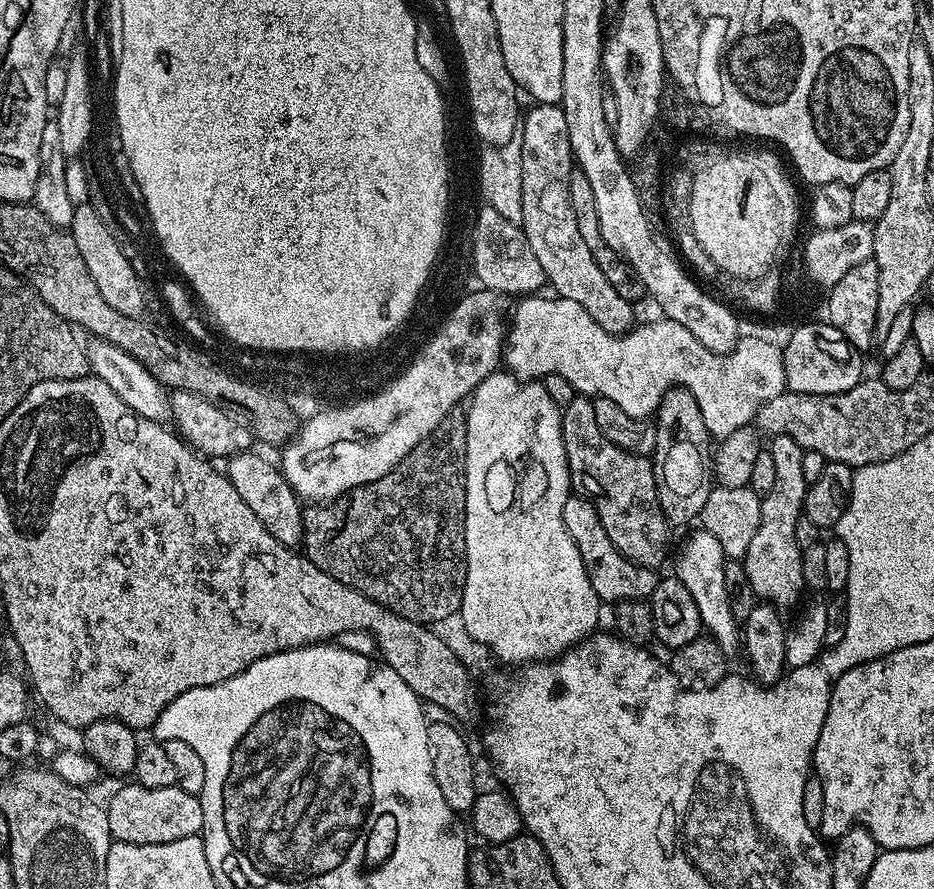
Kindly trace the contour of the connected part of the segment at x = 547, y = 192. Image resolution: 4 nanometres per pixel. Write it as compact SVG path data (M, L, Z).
M536 104L525 111L518 132L520 161L522 162L522 227L530 250L542 265L544 279L552 284L556 296L578 302L598 326L617 334L633 327L633 305L606 282L606 274L598 270L594 254L586 246L578 230L578 218L570 206L568 180L574 171L570 134L566 130L566 114L554 104Z

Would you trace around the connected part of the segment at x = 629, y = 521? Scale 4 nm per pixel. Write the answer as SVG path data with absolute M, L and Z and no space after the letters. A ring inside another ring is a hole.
M577 394L562 408L560 421L572 483L592 501L606 534L610 534L610 542L614 542L616 549L630 562L643 568L659 569L670 525L660 509L651 459L614 446L614 442L602 434L596 421L595 403L589 397Z

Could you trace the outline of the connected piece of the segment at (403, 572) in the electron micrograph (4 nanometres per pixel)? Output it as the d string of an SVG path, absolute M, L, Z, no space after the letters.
M457 410L445 420L390 474L361 488L354 488L343 498L323 506L308 506L304 513L303 555L318 570L338 578L351 588L357 588L366 598L386 606L410 622L440 626L443 620L457 615L466 582L466 542L464 515L466 514L466 486L464 459L466 458L466 416Z

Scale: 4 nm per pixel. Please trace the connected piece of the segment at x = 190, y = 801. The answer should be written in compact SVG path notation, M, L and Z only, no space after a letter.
M128 782L109 800L106 811L113 841L121 840L127 844L161 844L178 842L178 838L190 838L204 831L204 815L199 796L186 794L186 790L175 786L154 790L135 782Z

